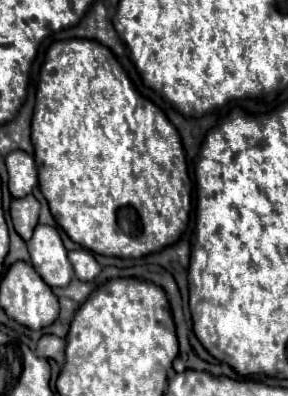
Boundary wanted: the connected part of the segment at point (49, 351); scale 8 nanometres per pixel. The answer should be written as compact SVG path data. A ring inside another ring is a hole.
M45 334L37 342L35 354L41 356L41 358L53 358L61 366L65 362L65 340L57 338L57 336L51 336L51 334Z

